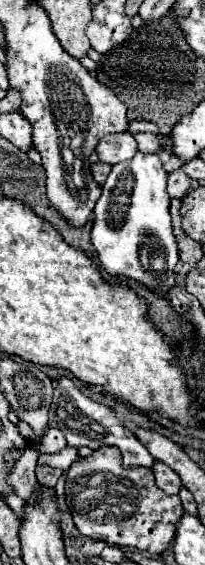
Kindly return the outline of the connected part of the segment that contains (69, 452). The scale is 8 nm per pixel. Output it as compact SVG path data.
M66 446L64 450L60 450L60 452L56 452L56 454L40 454L38 465L48 465L66 472L66 470L70 468L70 464L72 464L74 460L78 460L78 458L80 458L80 456L78 456L78 450Z

